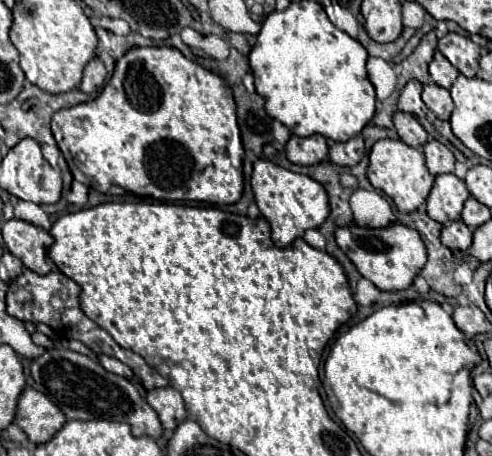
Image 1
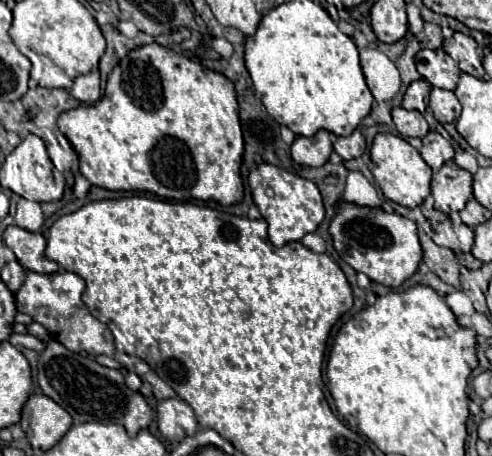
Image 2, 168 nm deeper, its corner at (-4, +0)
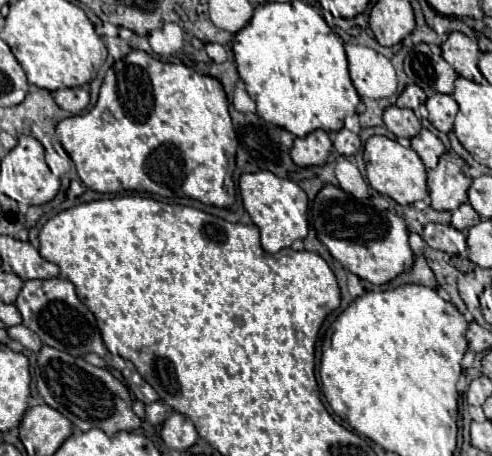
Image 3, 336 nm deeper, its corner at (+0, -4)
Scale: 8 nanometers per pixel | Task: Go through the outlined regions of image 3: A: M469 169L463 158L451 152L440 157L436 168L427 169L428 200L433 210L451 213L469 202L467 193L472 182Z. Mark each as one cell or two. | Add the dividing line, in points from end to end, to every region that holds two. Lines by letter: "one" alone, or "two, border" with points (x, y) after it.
A: one

